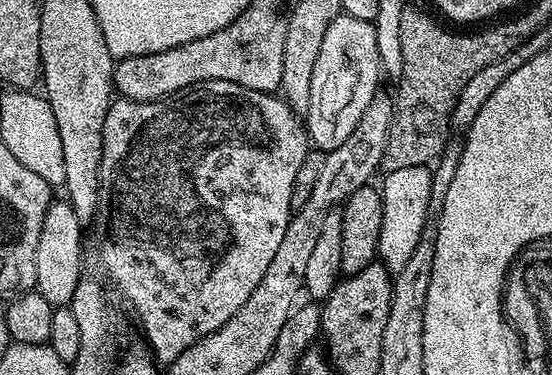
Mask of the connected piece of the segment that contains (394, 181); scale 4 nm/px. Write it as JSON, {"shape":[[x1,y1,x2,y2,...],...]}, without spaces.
{"shape":[[425,164,408,166,404,170,385,173,386,181,380,184,384,202,384,222,380,226,377,259,386,265,391,274,397,273,408,262,420,239,427,213,429,191,432,187,431,169]]}

